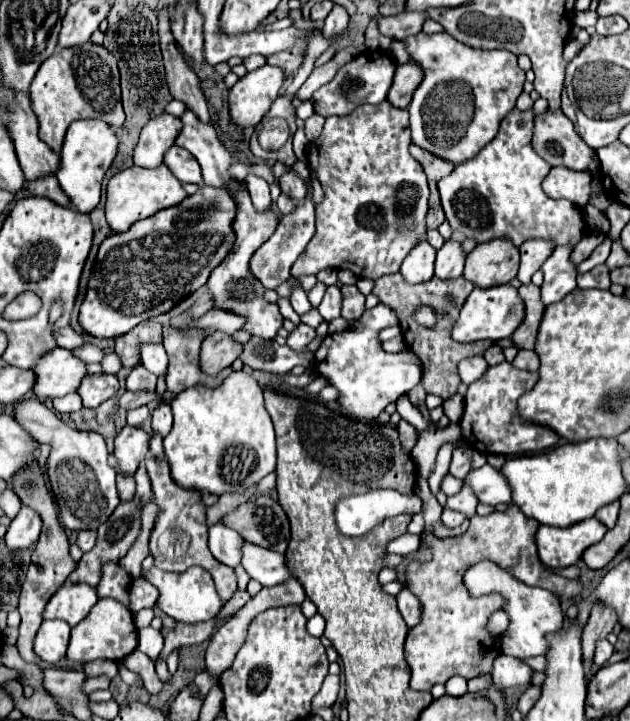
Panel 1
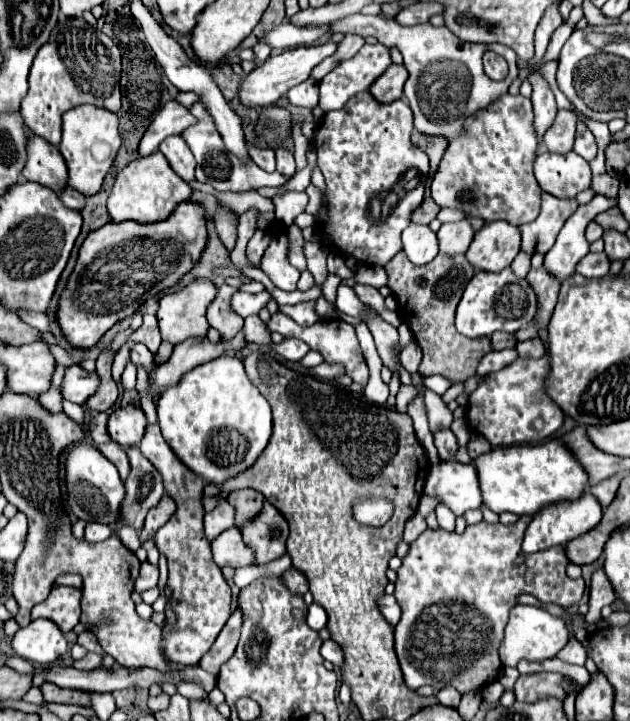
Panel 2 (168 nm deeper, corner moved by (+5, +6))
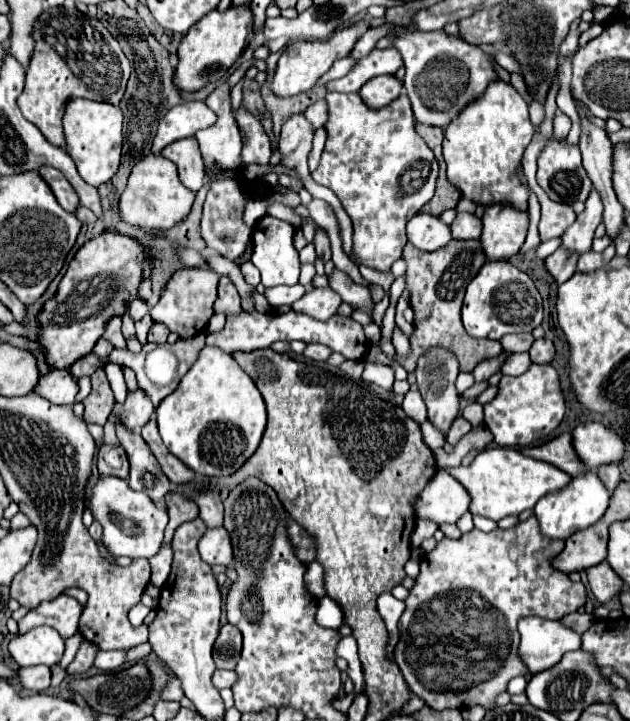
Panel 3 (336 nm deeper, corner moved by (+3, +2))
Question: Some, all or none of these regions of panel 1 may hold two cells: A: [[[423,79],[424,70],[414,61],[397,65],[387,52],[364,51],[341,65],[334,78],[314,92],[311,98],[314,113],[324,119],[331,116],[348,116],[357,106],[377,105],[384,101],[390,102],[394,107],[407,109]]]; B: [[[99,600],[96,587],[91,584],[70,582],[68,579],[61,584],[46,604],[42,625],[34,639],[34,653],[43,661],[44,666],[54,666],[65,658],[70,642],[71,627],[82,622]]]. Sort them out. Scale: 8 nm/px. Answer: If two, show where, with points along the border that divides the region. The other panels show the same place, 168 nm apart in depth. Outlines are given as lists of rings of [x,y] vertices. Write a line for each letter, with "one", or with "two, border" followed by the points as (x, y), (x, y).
A: two, border (397, 65), (391, 86), (386, 95), (387, 100)
B: two, border (43, 619), (59, 618), (71, 626)

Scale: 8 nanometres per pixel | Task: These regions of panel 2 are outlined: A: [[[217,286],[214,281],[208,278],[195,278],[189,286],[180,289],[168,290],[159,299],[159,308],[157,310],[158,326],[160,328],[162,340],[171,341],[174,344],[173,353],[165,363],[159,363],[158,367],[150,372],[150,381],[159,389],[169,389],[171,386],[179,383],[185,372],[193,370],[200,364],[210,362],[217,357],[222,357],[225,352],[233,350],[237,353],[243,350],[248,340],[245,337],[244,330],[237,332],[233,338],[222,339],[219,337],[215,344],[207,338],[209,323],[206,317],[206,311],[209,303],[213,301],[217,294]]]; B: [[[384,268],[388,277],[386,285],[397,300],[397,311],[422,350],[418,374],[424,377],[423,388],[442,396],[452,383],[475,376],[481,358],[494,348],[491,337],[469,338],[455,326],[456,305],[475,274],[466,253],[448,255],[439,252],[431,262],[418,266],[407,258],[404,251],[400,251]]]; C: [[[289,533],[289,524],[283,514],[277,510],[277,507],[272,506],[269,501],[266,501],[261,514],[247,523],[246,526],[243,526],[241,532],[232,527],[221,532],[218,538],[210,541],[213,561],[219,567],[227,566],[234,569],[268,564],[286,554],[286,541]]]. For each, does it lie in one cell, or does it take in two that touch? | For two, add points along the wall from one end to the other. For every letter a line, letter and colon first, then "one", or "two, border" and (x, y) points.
A: two, border (205, 336), (189, 336), (174, 345)
B: two, border (424, 377), (426, 375), (440, 374), (452, 382)
C: two, border (241, 532), (243, 543), (253, 553), (254, 564)

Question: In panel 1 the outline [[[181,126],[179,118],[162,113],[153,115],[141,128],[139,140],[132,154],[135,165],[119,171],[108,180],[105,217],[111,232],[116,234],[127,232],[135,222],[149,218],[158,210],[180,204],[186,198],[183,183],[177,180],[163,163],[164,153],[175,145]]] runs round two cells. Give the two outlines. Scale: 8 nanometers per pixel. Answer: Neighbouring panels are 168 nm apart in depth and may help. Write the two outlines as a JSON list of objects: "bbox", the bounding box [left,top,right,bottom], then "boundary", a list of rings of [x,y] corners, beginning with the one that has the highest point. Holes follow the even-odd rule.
[{"bbox":[132,114,182,168],"boundary":[[[171,114],[153,115],[141,128],[139,140],[132,154],[135,166],[157,168],[163,163],[164,153],[175,145],[182,124]]]},{"bbox":[106,165,186,234],"boundary":[[[164,165],[149,169],[140,166],[132,166],[123,169],[108,180],[106,188],[106,223],[111,228],[111,232],[121,234],[127,232],[135,222],[149,218],[169,206],[180,204],[186,198],[186,192],[181,183],[172,172]]]}]

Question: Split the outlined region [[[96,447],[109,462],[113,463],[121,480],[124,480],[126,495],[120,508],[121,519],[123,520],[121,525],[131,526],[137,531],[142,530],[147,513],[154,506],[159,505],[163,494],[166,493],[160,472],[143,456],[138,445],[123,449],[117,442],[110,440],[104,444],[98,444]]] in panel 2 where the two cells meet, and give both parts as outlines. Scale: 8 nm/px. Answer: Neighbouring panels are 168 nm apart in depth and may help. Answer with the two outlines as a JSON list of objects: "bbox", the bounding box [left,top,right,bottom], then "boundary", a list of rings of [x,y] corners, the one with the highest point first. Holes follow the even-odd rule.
[{"bbox":[96,440,130,480],"boundary":[[[113,440],[105,442],[104,444],[98,444],[96,447],[117,468],[121,480],[127,479],[127,475],[130,472],[130,463],[126,449],[123,449],[121,445]]]},{"bbox":[120,445,166,531],"boundary":[[[138,445],[126,448],[126,454],[130,472],[124,480],[126,495],[120,508],[121,525],[140,531],[147,513],[159,505],[166,490],[160,472],[143,456]]]}]

